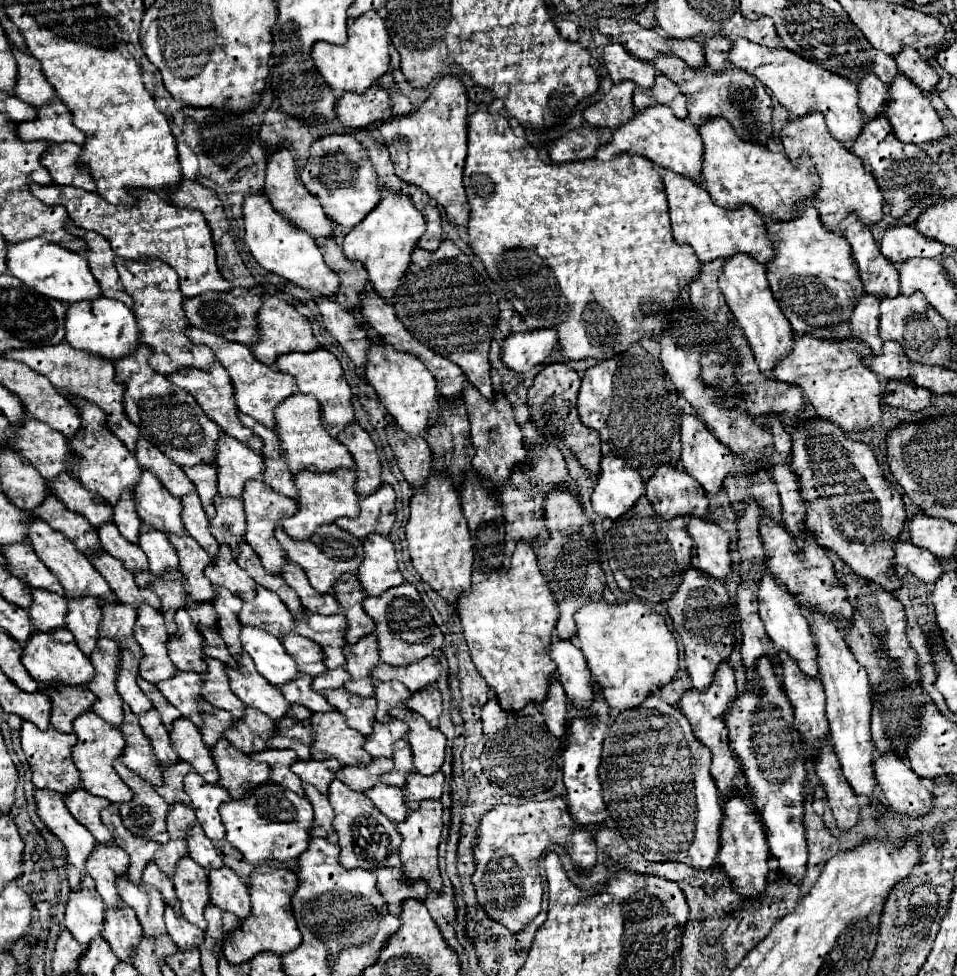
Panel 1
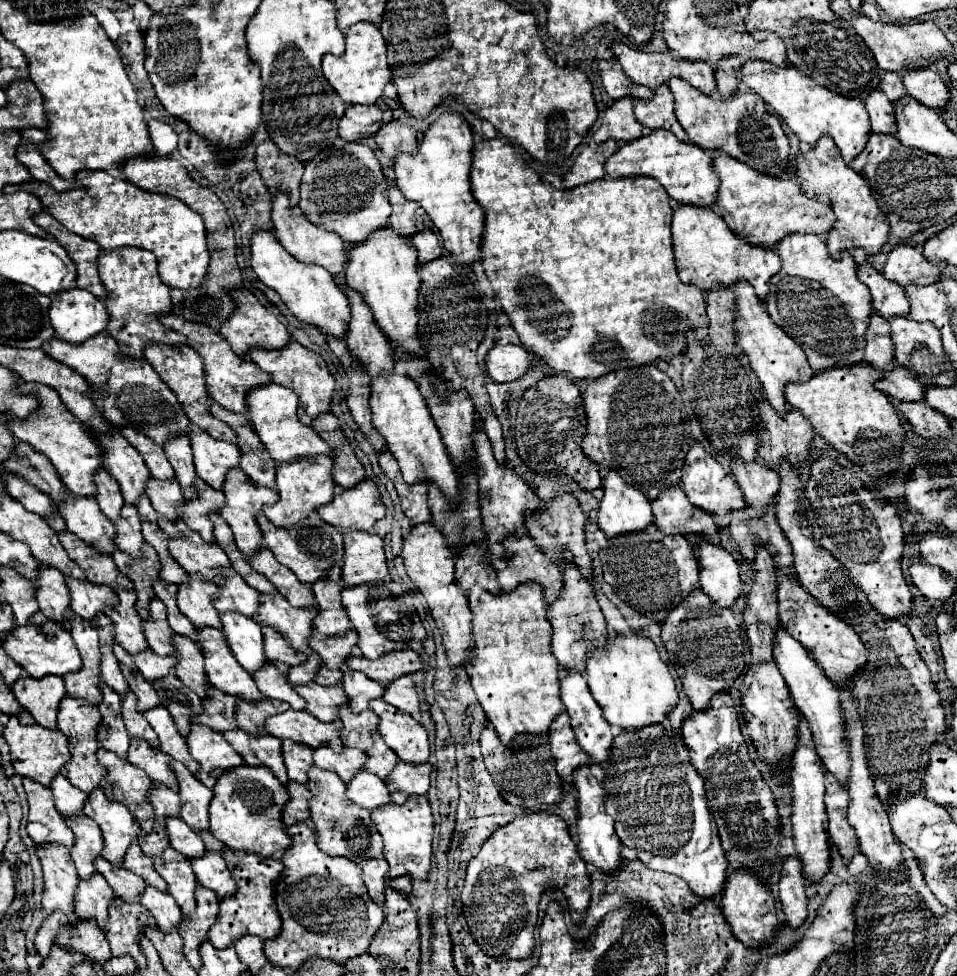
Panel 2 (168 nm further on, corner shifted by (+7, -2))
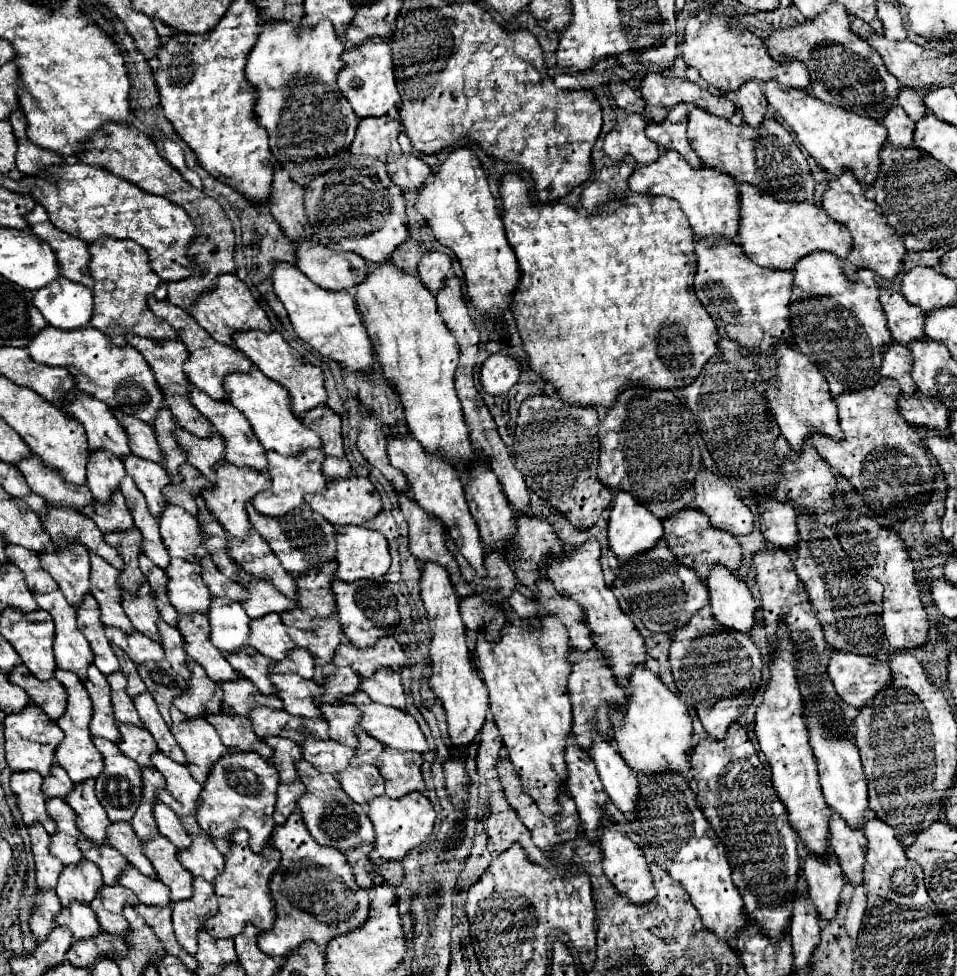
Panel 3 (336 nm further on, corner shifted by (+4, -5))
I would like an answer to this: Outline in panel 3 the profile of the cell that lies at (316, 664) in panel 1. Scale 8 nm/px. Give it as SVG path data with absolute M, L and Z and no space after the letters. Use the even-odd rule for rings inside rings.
M265 615L263 619L251 621L251 647L255 647L265 657L275 661L283 659L287 651L295 647L295 643L287 635L287 627L283 625L279 615Z

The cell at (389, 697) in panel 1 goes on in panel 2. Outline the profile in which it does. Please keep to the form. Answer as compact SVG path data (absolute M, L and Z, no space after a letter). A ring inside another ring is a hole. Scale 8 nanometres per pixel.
M344 670L344 692L350 698L350 708L354 712L362 712L372 700L382 698L384 686L378 682L372 682L360 672L354 670Z

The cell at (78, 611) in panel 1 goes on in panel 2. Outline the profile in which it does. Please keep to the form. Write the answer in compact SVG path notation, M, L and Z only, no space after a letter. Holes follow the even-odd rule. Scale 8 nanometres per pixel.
M40 566L40 576L34 586L40 612L68 630L66 612L70 610L70 592L66 586L66 576L62 572L56 572L56 568Z

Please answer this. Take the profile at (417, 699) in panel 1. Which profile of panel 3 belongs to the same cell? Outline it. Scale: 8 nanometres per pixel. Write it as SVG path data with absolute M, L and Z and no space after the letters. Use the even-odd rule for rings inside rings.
M379 667L379 671L375 671L371 679L361 677L359 689L363 689L375 703L405 709L405 693L401 685L401 675L399 671L393 671L391 667Z

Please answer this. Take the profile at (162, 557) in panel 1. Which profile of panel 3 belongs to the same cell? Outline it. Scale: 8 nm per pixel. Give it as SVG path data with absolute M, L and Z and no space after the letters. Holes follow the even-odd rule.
M115 491L115 499L111 499L111 503L95 501L95 507L87 507L87 511L81 511L81 513L87 515L89 519L93 519L103 533L125 531L125 529L133 527L131 513L127 511L121 491Z

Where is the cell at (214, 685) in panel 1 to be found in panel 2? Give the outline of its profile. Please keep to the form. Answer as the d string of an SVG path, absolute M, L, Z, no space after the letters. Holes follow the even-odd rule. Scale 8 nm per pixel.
M174 634L172 642L178 650L176 676L182 680L184 686L194 690L202 700L206 700L208 698L206 696L208 694L208 676L204 670L204 654L192 640L188 640L180 634Z

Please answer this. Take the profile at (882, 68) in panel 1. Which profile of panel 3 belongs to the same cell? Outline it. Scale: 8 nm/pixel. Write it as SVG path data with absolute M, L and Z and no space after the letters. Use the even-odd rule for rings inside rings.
M901 89L899 97L897 97L897 105L905 107L907 115L911 115L911 119L917 123L919 119L923 119L923 115L927 115L927 107L919 95L919 91L911 91L911 89Z

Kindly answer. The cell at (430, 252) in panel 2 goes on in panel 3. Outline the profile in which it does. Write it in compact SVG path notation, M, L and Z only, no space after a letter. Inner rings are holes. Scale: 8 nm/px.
M429 251L419 261L417 271L419 271L421 283L429 291L439 291L439 289L443 289L443 285L447 281L447 275L451 273L451 261L449 261L449 257L445 253Z

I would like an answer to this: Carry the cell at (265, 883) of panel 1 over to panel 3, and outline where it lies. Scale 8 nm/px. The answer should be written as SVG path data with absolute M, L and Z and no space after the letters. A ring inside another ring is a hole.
M236 829L231 832L231 848L225 858L223 875L217 875L213 881L215 895L219 899L217 913L205 921L205 929L211 937L227 939L235 937L245 929L245 923L253 923L259 931L271 929L275 921L275 909L269 893L269 877L261 873L251 871L251 848L249 846L249 834L245 829Z

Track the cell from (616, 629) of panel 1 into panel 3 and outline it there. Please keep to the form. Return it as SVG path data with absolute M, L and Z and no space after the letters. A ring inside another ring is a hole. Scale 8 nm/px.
M637 667L633 671L631 687L633 693L629 695L627 713L619 713L611 707L611 723L619 755L641 775L653 777L661 773L681 773L685 781L691 783L693 775L689 757L693 751L693 727L687 707L647 667Z

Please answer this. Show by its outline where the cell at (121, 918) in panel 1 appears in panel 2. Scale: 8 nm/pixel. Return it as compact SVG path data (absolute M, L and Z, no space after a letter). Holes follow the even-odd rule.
M94 872L92 880L80 882L76 900L74 900L74 908L80 918L88 918L88 920L92 918L92 920L96 920L100 930L106 930L108 908L110 908L112 900L114 900L114 892L112 892L110 884L104 880L104 876Z

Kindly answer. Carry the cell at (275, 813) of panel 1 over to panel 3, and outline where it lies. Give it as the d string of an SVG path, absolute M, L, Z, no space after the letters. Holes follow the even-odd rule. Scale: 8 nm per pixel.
M231 751L229 755L221 755L221 759L211 769L211 777L203 785L203 795L199 795L199 807L195 811L199 827L213 839L229 839L233 829L247 829L251 835L251 847L259 853L271 841L273 811L277 799L279 775L267 759L255 755L253 751Z

